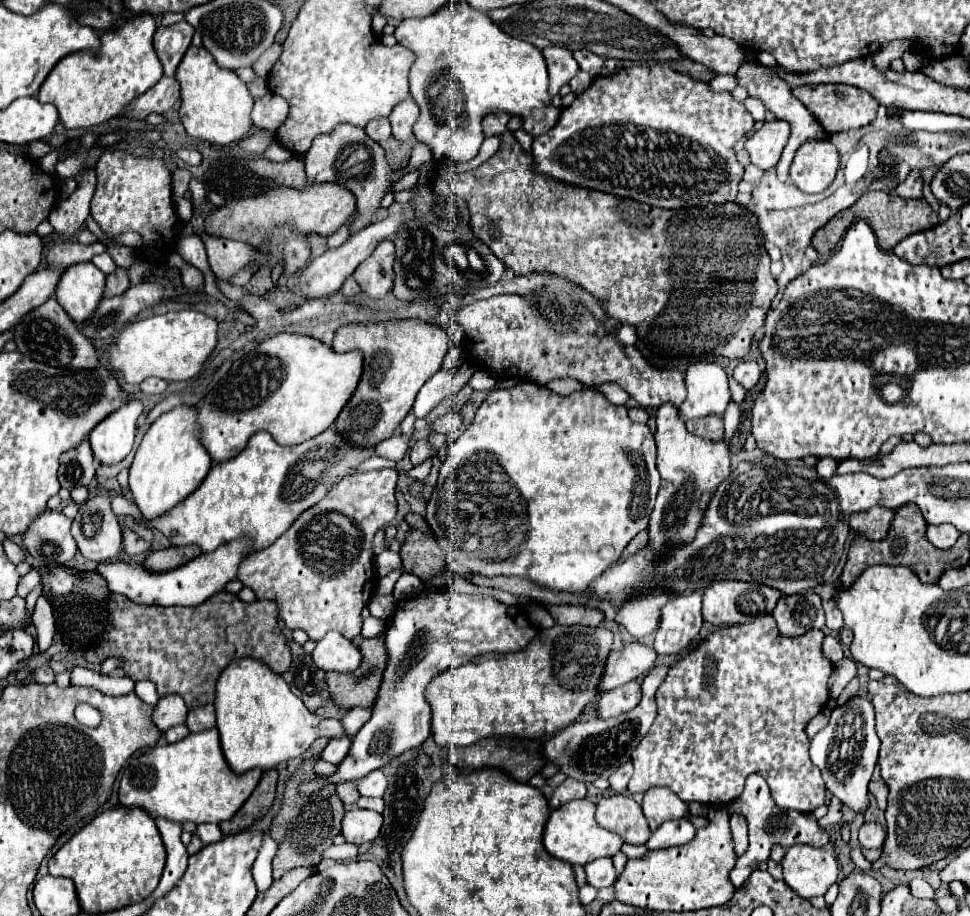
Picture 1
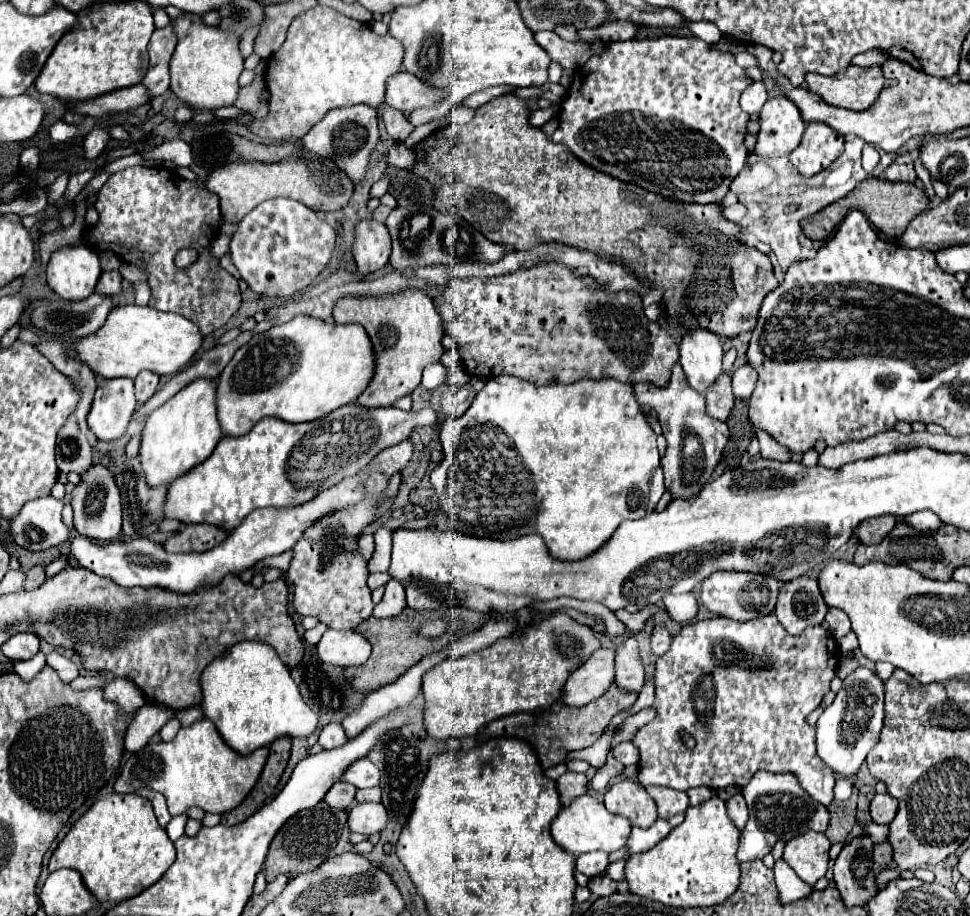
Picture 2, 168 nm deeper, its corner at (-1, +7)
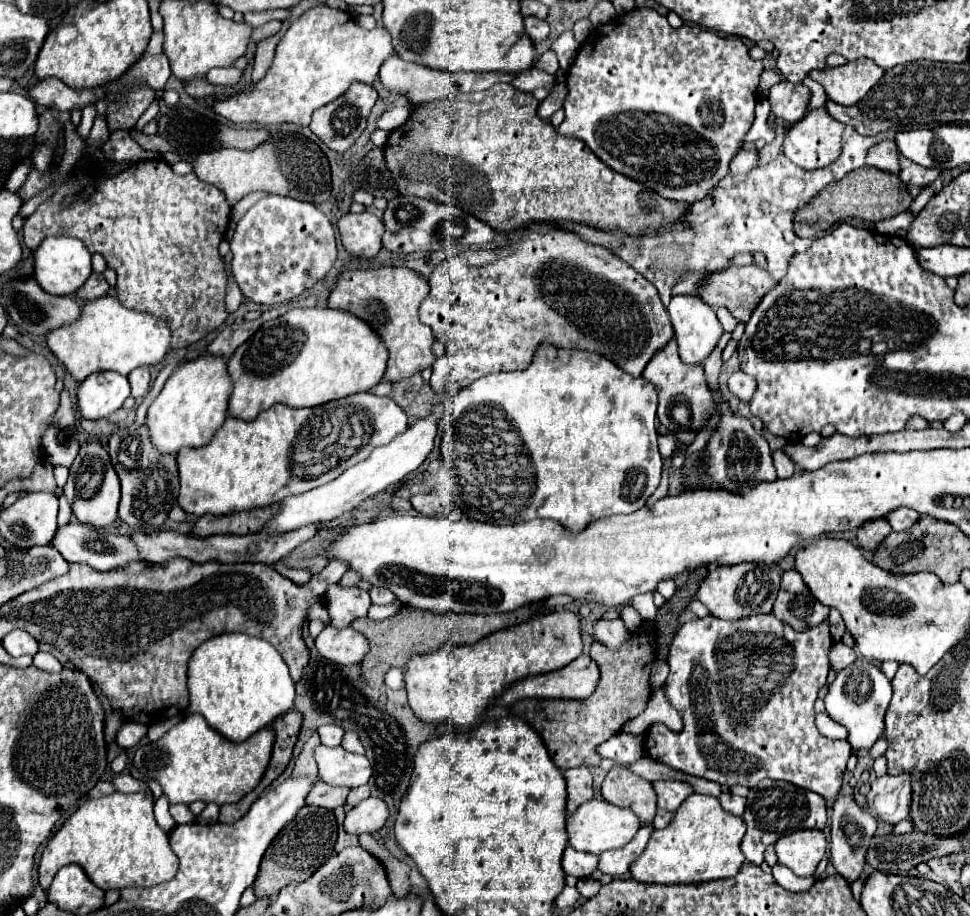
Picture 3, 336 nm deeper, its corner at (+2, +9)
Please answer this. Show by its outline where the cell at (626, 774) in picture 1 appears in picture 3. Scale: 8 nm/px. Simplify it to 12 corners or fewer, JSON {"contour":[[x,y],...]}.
{"contour":[[616,733],[598,747],[602,759],[634,763],[642,743],[634,735]]}

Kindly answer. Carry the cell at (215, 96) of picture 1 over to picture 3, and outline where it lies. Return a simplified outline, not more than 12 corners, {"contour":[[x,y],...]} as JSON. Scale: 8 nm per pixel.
{"contour":[[161,1],[164,55],[182,83],[232,67],[252,27],[206,1]]}

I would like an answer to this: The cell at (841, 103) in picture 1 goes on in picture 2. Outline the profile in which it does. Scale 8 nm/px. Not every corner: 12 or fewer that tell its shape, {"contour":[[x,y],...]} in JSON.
{"contour":[[847,67],[807,75],[825,103],[865,111],[883,87],[883,71]]}

